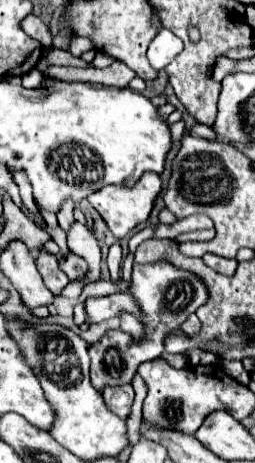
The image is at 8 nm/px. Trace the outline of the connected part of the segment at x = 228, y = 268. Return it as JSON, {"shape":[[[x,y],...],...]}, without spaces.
{"shape":[[[206,253],[206,255],[202,257],[202,261],[204,261],[210,269],[214,269],[214,271],[218,271],[218,273],[224,273],[224,275],[232,275],[232,273],[236,271],[236,267],[238,267],[238,261],[236,261],[236,259],[216,257],[216,255],[212,255],[212,253]]]}

